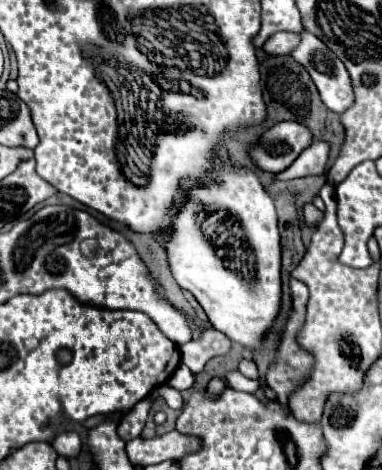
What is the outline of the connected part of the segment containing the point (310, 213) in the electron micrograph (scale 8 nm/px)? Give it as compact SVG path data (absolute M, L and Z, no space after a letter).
M304 204L304 220L306 220L306 224L308 226L318 226L320 222L322 222L322 218L324 218L324 212L322 210L318 210L314 204Z

